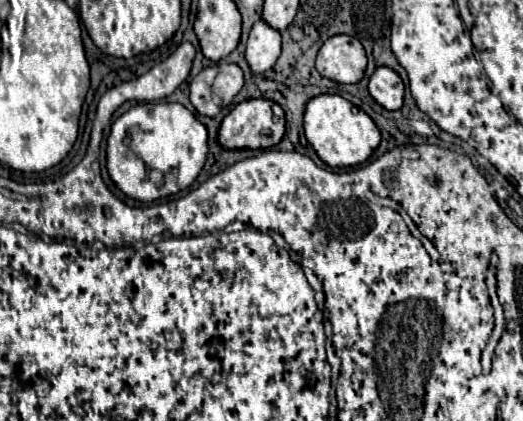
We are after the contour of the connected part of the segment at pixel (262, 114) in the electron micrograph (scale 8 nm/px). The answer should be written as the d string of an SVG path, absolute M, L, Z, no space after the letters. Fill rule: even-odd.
M249 99L239 105L235 105L229 115L225 115L217 143L225 149L269 149L277 145L285 135L285 113L283 109L269 99ZM263 131L269 131L267 135L261 135Z

